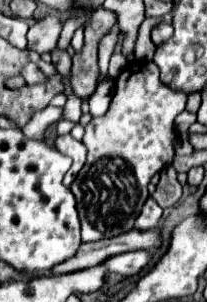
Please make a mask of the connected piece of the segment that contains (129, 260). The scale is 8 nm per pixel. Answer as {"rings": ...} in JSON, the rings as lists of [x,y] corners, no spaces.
{"rings":[[[127,251],[127,253],[119,253],[119,255],[113,255],[109,259],[103,261],[103,265],[113,271],[113,273],[119,273],[119,275],[135,275],[139,273],[147,263],[149,263],[149,251]]]}

